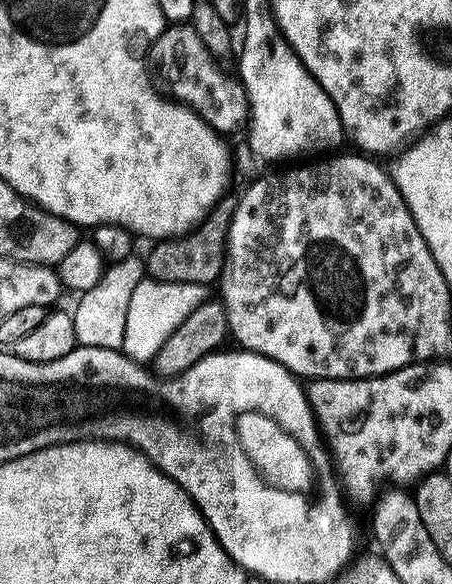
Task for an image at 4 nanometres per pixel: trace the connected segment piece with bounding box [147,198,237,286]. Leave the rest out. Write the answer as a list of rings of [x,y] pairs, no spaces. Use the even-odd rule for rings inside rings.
[[[222,198],[216,207],[192,229],[191,232],[175,238],[165,238],[153,243],[148,252],[147,275],[158,282],[171,284],[215,285],[224,271],[228,254],[228,231],[236,213],[237,201]]]

